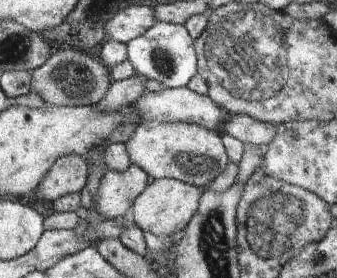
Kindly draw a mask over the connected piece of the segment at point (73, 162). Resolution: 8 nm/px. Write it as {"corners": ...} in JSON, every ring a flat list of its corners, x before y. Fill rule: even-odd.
{"corners":[[61,156,38,184,37,195,44,201,52,202,65,194,81,192,87,187,88,173,89,165,82,156]]}

